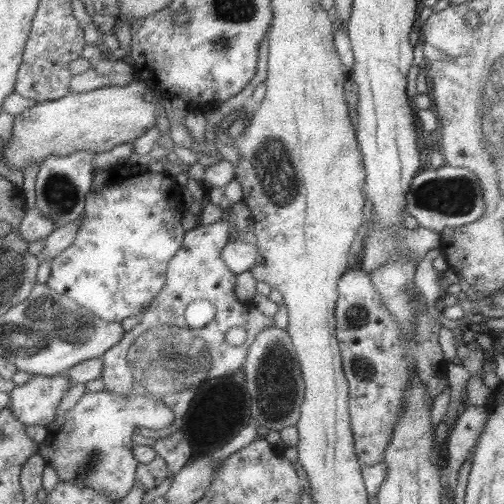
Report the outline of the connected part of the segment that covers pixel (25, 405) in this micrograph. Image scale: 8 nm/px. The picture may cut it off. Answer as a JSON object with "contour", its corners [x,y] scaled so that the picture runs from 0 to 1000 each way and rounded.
{"contour":[[[127,740],[107,748],[60,746],[52,760],[22,774],[16,808],[44,843],[93,847],[109,831],[109,813],[139,768],[139,752]]]}

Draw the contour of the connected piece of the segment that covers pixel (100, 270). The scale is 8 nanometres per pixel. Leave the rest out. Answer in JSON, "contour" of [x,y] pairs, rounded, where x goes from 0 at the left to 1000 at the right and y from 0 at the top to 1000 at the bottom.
{"contour":[[[230,323],[226,329],[214,331],[198,343],[188,341],[187,353],[183,353],[179,381],[175,381],[171,389],[165,417],[167,427],[159,429],[163,431],[163,444],[159,444],[155,466],[131,496],[119,498],[115,508],[109,508],[101,516],[101,540],[91,563],[115,579],[115,583],[135,585],[139,591],[145,591],[159,607],[183,617],[183,621],[202,635],[240,641],[242,635],[254,631],[254,627],[282,627],[288,615],[298,607],[298,601],[306,595],[306,589],[325,571],[331,558],[333,520],[337,520],[341,508],[353,500],[353,492],[361,488],[369,466],[369,456],[361,450],[361,425],[369,413],[359,393],[361,387],[361,373],[349,363],[349,357],[327,339],[317,343],[298,339],[298,335],[290,331],[272,329],[268,325]]]}

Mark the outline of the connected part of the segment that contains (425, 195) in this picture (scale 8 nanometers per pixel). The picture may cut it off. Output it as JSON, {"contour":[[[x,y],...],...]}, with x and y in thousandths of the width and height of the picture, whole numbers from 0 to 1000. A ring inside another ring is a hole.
{"contour":[[[885,325],[825,345],[806,397],[806,421],[825,433],[833,450],[873,464],[887,452],[917,450],[948,437],[964,417],[956,367],[940,341]]]}

